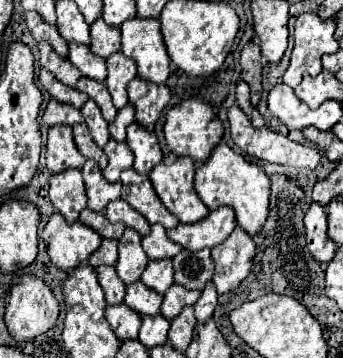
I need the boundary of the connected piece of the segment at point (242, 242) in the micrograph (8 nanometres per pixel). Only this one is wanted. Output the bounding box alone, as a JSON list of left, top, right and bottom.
[212,228,256,294]

